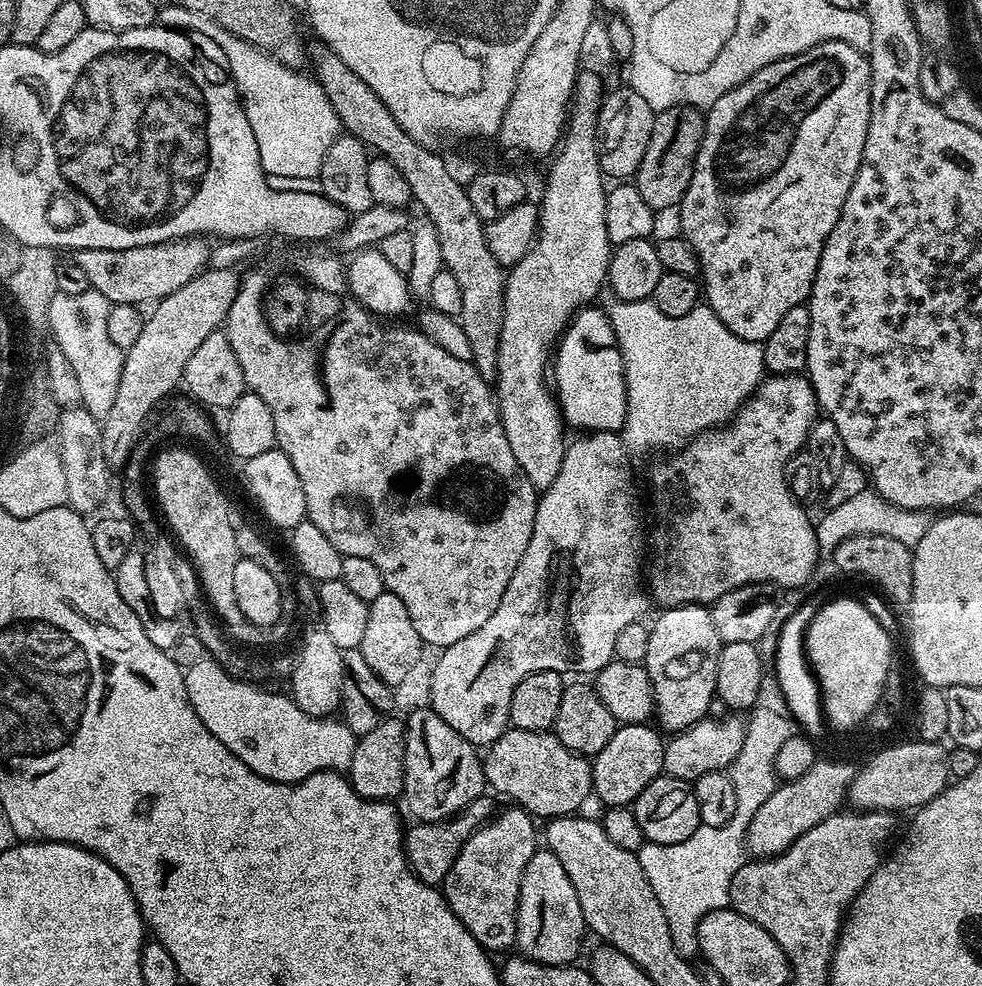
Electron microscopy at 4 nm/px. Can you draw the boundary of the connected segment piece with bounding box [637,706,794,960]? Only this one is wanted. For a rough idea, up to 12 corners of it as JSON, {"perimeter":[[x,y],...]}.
{"perimeter":[[751,711],[720,827],[637,852],[676,953],[702,917],[729,905],[749,824],[778,786],[789,717]]}

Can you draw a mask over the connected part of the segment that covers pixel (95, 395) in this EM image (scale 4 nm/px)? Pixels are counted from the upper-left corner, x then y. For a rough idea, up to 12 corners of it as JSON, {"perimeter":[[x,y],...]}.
{"perimeter":[[56,292],[47,331],[78,377],[80,404],[110,414],[125,349],[102,294]]}

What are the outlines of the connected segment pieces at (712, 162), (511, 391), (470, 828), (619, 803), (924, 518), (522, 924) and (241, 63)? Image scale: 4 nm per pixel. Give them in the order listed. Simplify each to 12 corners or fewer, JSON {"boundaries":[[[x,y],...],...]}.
{"boundaries":[[[846,42],[707,109],[683,239],[759,344],[805,303],[854,186]],[[576,74],[507,269],[494,395],[522,474],[566,447],[550,387],[565,328],[605,291],[613,243],[596,152],[604,80]],[[485,794],[404,834],[412,872],[444,883],[462,846],[494,815]],[[620,724],[591,757],[595,799],[635,804],[664,772],[666,740]],[[875,490],[815,521],[821,553],[846,538],[882,534],[914,546],[927,511],[887,504]],[[538,850],[522,874],[516,943],[568,966],[586,937],[562,862]],[[176,2],[161,28],[222,46],[268,176],[319,177],[338,135],[311,75]]]}

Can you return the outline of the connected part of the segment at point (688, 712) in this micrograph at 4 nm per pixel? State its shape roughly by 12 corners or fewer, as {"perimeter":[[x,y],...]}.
{"perimeter":[[699,604],[650,624],[643,666],[665,733],[708,716],[722,642]]}

